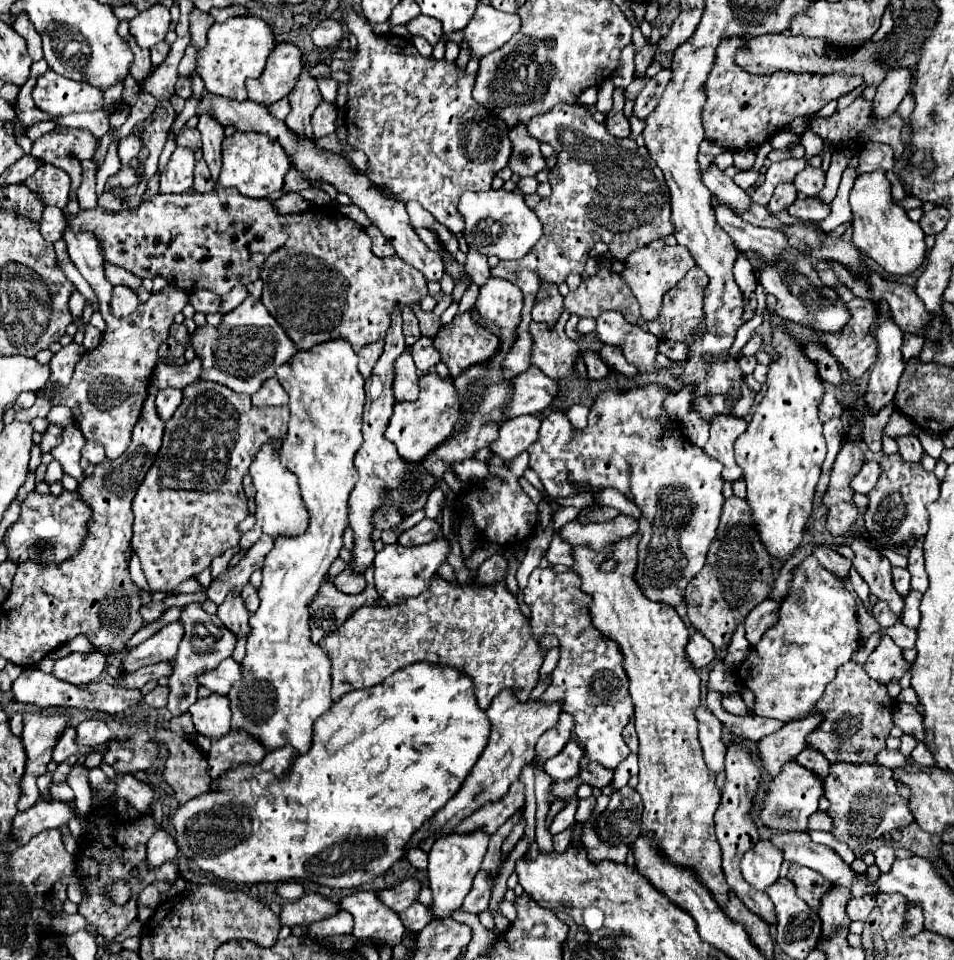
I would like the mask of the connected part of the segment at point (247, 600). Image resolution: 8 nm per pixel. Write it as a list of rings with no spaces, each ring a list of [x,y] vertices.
[[[245,585],[243,591],[241,591],[241,597],[243,597],[243,603],[247,607],[247,611],[255,613],[257,607],[259,607],[259,597],[257,597],[257,589],[253,585]]]

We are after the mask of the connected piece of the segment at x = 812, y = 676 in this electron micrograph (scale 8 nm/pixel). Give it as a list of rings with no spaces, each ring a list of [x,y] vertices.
[[[809,555],[795,571],[791,581],[791,593],[779,607],[779,621],[775,627],[763,633],[761,641],[749,649],[747,659],[735,669],[745,687],[749,687],[755,695],[753,713],[761,717],[779,719],[783,723],[799,719],[807,715],[813,705],[823,695],[825,685],[835,679],[837,669],[847,663],[853,651],[859,647],[859,631],[857,631],[857,615],[855,615],[855,599],[843,587],[839,579],[835,579],[829,571],[825,571],[813,555]]]

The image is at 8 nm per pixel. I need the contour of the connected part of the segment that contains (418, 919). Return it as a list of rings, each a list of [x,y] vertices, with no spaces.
[[[415,901],[407,911],[403,911],[399,915],[399,919],[403,921],[403,925],[405,925],[407,931],[419,933],[431,921],[431,913],[429,913],[429,909],[425,905],[421,905],[421,903]]]

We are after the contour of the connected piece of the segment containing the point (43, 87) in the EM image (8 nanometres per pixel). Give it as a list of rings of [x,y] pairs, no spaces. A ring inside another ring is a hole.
[[[49,69],[37,79],[33,87],[33,101],[41,111],[51,115],[69,115],[77,111],[101,109],[103,91],[91,87],[89,83],[61,77]]]

